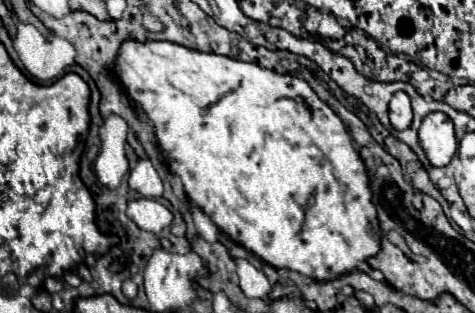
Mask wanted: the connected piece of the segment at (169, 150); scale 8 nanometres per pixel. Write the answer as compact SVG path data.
M125 41L119 49L115 71L121 83L125 85L129 97L135 99L135 103L141 107L147 119L151 119L157 133L159 147L167 153L169 167L181 179L185 195L197 207L201 207L211 217L211 221L219 229L223 229L235 243L253 251L257 257L261 257L265 263L273 265L275 269L283 267L289 271L297 271L299 275L315 281L329 281L329 279L353 273L359 269L359 263L367 263L371 257L375 257L381 251L381 227L377 219L377 209L373 205L365 163L359 157L359 151L355 149L355 143L351 141L351 133L347 131L339 115L325 101L321 101L317 93L301 77L295 77L291 73L275 73L273 69L265 69L255 63L239 61L239 59L217 55L217 53L195 51L171 41L147 41L147 43Z

